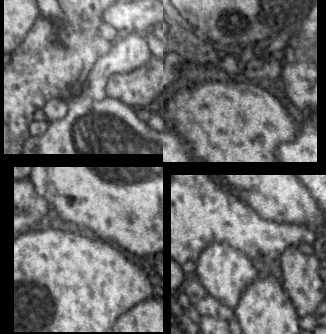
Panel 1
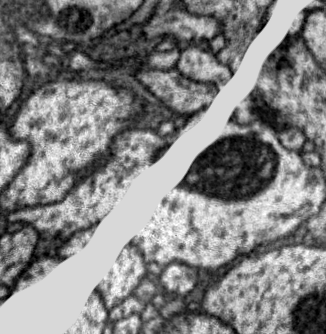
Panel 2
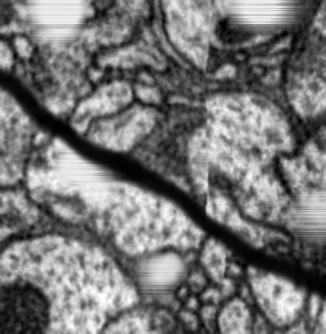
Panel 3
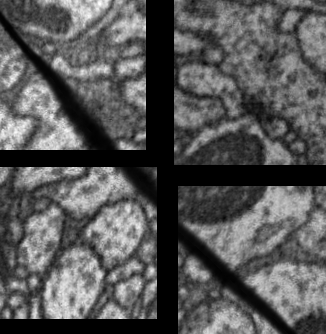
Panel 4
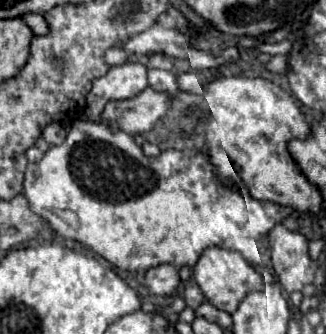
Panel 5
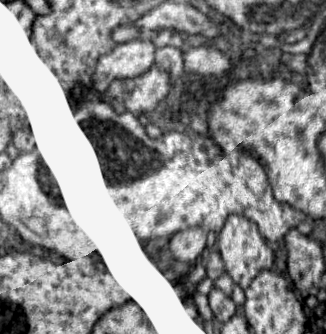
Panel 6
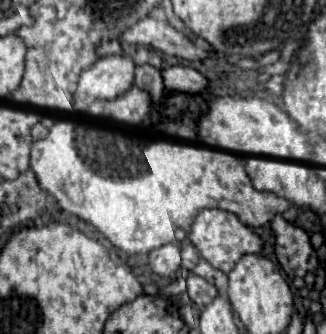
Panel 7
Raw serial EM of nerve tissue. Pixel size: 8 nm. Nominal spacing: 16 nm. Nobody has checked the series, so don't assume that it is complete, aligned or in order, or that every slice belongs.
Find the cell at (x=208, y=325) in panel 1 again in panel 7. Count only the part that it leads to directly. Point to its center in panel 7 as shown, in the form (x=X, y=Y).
(x=202, y=293)

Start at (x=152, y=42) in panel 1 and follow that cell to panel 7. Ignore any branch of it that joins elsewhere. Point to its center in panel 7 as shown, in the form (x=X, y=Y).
(x=149, y=78)

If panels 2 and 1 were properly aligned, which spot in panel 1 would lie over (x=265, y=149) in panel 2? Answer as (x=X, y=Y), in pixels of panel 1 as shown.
(x=80, y=121)

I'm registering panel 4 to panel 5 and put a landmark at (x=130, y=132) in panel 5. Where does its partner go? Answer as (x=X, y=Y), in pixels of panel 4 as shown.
(x=197, y=129)

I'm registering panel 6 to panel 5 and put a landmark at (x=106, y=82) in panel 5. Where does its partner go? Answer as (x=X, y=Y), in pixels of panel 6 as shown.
(x=112, y=60)

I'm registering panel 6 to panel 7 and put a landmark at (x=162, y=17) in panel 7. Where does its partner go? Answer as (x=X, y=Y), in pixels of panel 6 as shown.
(x=185, y=0)

